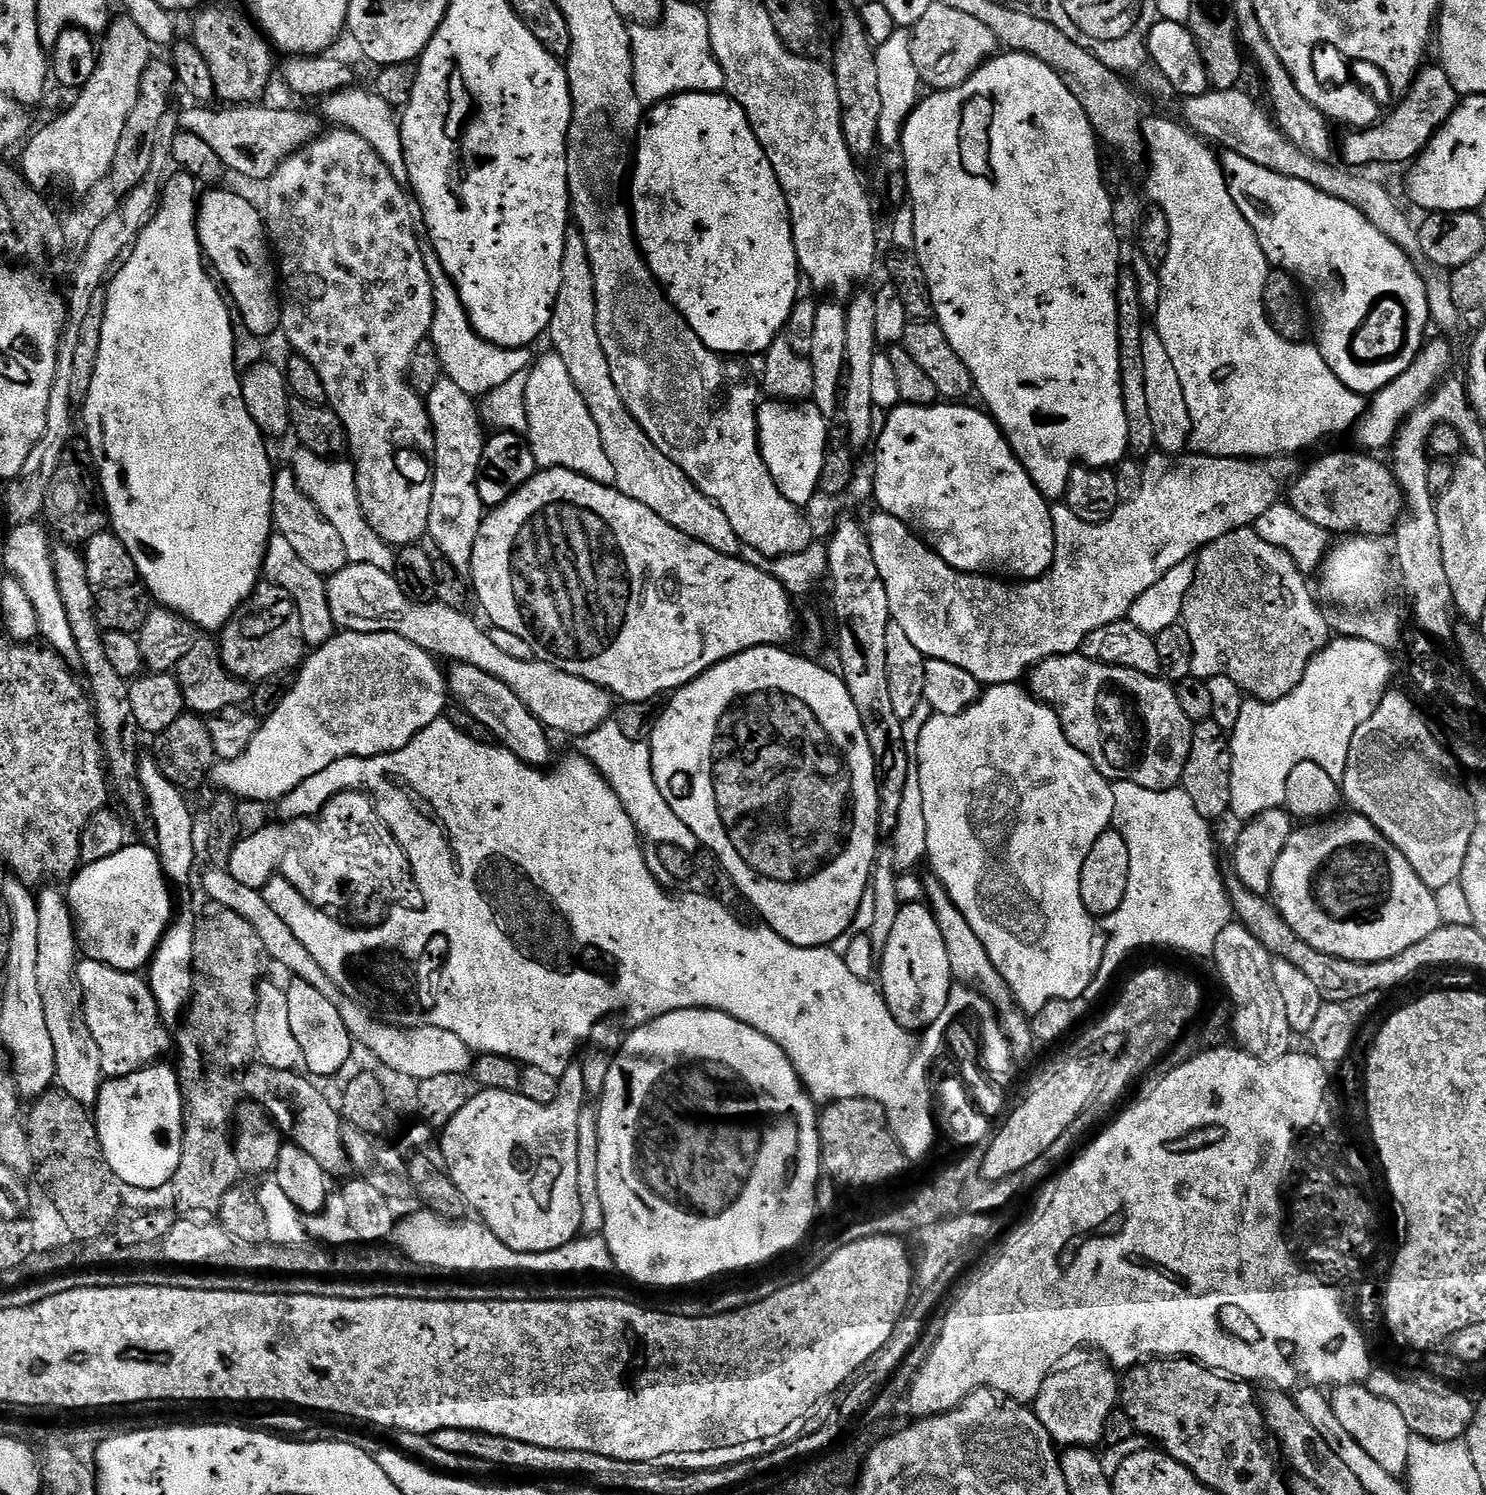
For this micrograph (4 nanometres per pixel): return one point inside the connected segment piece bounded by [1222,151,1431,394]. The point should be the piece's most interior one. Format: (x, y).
(1373, 306)

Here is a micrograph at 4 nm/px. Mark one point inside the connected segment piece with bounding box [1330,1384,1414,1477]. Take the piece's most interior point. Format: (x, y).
(1375, 1423)

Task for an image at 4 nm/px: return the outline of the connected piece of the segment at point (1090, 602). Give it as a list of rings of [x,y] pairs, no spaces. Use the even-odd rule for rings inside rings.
[[[1154,452],[1144,464],[1144,482],[1140,493],[1133,499],[1123,501],[1116,508],[1110,518],[1102,523],[1088,523],[1076,517],[1071,517],[1070,522],[1066,523],[1062,518],[1056,520],[1055,526],[1055,560],[1052,568],[1045,576],[1040,576],[1036,580],[1025,580],[1023,582],[1009,582],[1004,578],[993,578],[988,574],[977,574],[975,572],[960,572],[956,568],[948,565],[943,558],[933,552],[923,539],[911,528],[904,526],[899,530],[900,536],[892,536],[889,540],[883,540],[875,534],[869,535],[870,550],[874,554],[874,566],[878,566],[878,574],[882,574],[882,582],[886,586],[886,598],[890,598],[890,614],[892,620],[902,626],[903,633],[913,642],[914,646],[929,660],[941,659],[942,662],[953,663],[954,666],[961,667],[967,673],[972,674],[981,686],[991,686],[994,684],[1014,684],[1017,683],[1025,674],[1032,671],[1033,666],[1051,656],[1070,656],[1079,653],[1084,646],[1086,637],[1094,630],[1101,629],[1102,626],[1112,625],[1118,620],[1125,619],[1130,609],[1138,597],[1154,586],[1159,578],[1162,578],[1167,570],[1178,566],[1178,562],[1186,562],[1193,559],[1205,544],[1214,542],[1226,534],[1230,534],[1239,528],[1247,528],[1255,525],[1266,510],[1270,510],[1275,504],[1281,503],[1282,493],[1286,485],[1297,475],[1298,468],[1291,464],[1288,458],[1237,458],[1235,456],[1206,456],[1203,454],[1176,454]]]

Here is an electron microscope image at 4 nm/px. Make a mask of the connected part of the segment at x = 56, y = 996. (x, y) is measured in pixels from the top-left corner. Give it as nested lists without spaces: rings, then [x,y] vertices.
[[[43,887],[37,893],[38,906],[38,990],[42,995],[46,1028],[50,1033],[55,1054],[57,1085],[70,1094],[80,1105],[95,1107],[104,1082],[101,1070],[101,1055],[93,1034],[85,1025],[82,998],[76,991],[75,965],[78,960],[76,926],[63,891]]]

